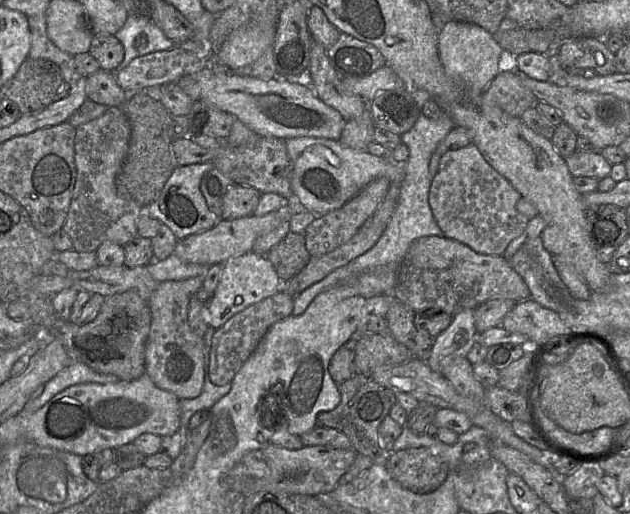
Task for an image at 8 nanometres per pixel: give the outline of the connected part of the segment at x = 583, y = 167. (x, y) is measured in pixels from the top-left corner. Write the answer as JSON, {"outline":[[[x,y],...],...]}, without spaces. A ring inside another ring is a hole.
{"outline":[[[576,150],[564,160],[573,177],[594,177],[601,180],[610,176],[612,165],[598,150]]]}

